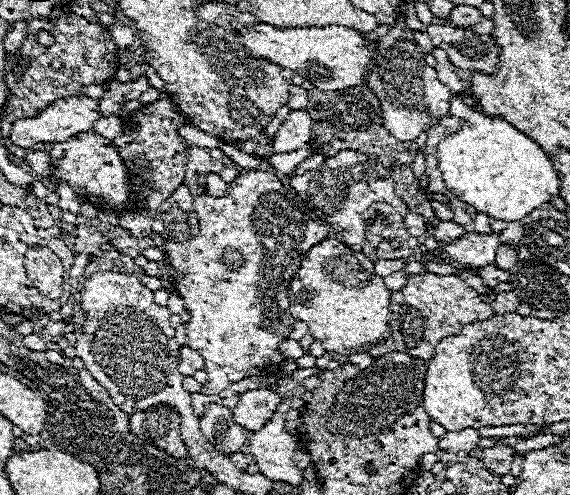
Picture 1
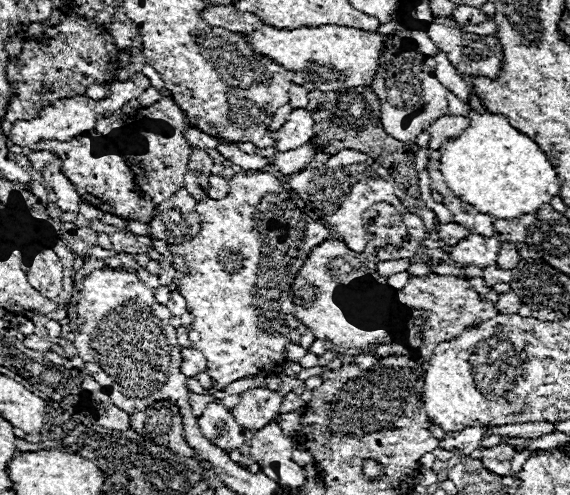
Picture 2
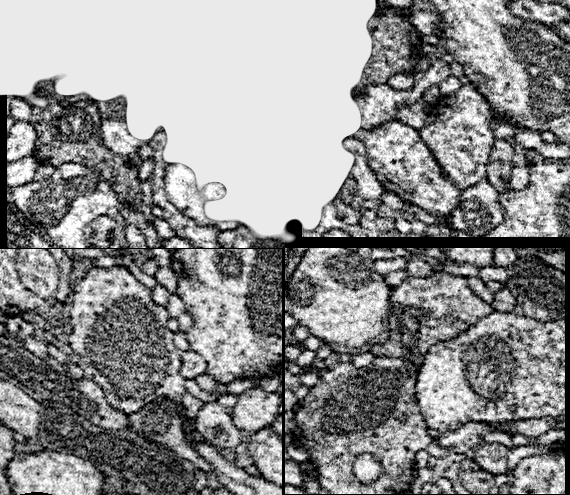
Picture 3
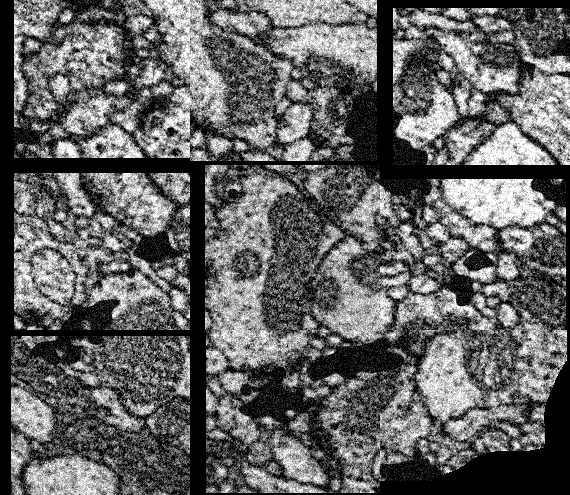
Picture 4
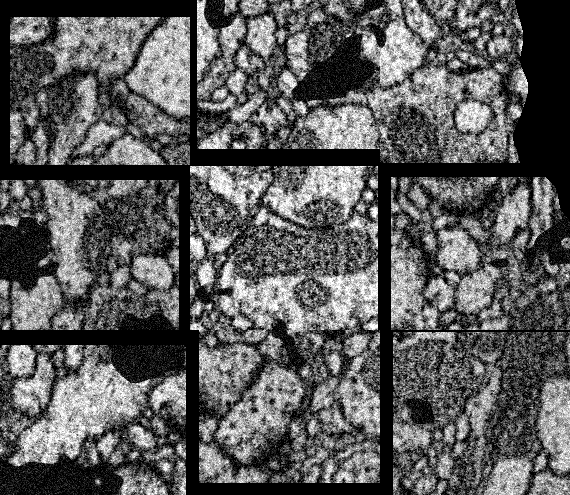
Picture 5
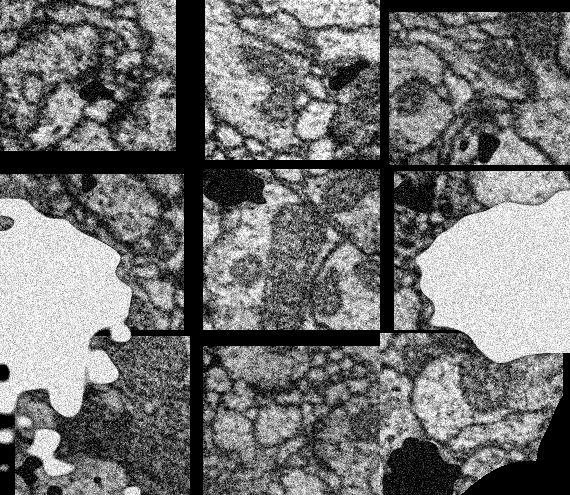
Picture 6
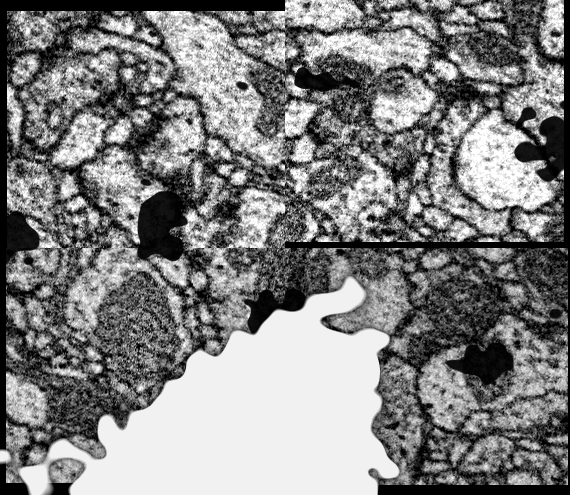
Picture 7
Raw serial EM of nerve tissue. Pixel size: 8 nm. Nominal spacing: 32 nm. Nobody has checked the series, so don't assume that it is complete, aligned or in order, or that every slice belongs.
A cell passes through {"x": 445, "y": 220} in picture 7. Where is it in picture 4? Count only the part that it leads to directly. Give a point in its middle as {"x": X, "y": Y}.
{"x": 436, "y": 231}

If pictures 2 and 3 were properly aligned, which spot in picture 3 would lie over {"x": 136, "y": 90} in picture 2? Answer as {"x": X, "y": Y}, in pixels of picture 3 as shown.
{"x": 437, "y": 79}

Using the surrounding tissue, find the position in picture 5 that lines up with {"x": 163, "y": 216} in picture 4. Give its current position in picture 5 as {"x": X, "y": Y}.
{"x": 279, "y": 375}

